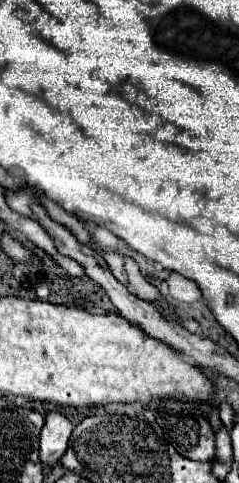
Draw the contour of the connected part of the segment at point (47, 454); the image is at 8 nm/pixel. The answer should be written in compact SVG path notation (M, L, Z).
M48 413L42 433L40 433L40 461L44 467L54 467L64 451L68 449L68 441L72 435L72 423L60 413Z

